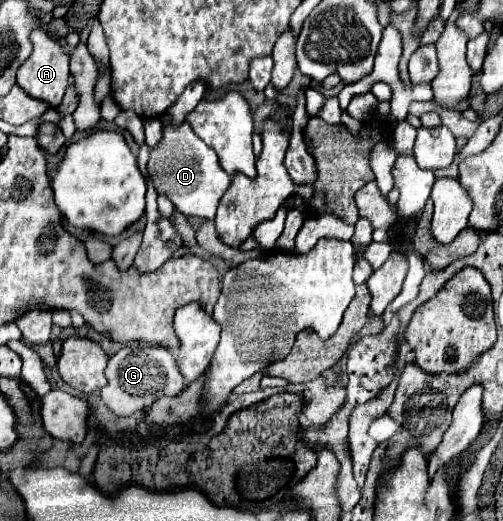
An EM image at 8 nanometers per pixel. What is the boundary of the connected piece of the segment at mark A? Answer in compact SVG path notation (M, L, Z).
M36 29L32 35L32 57L18 69L18 85L34 99L40 99L44 103L48 103L52 109L56 109L64 97L64 91L68 87L68 79L70 79L70 55L64 51L64 47L54 41L46 31Z

